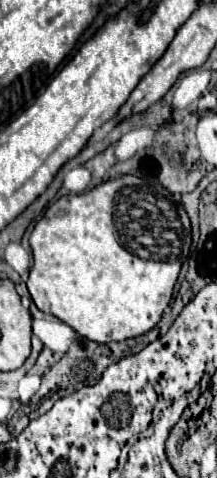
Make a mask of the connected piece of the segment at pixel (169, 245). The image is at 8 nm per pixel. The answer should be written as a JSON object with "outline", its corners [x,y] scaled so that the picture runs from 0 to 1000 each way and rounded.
{"outline":[[[567,366],[548,374],[521,379],[484,379],[447,391],[429,391],[401,404],[373,408],[300,408],[281,416],[263,416],[235,433],[217,433],[207,450],[171,462],[143,496],[143,525],[152,525],[152,559],[124,584],[124,605],[152,621],[152,634],[226,659],[253,659],[263,667],[281,667],[290,676],[309,676],[318,684],[336,684],[373,705],[401,705],[419,713],[447,718],[512,718],[512,713],[567,713],[594,705],[641,705],[659,697],[677,697],[687,688],[705,688],[724,680],[724,672],[751,659],[751,646],[779,638],[788,617],[797,617],[797,600],[806,588],[825,579],[825,563],[843,554],[843,546],[871,538],[871,517],[880,517],[880,467],[871,454],[843,437],[843,429],[825,421],[806,421],[806,412],[733,383],[696,383],[696,379],[659,379],[631,374],[613,366]]]}

